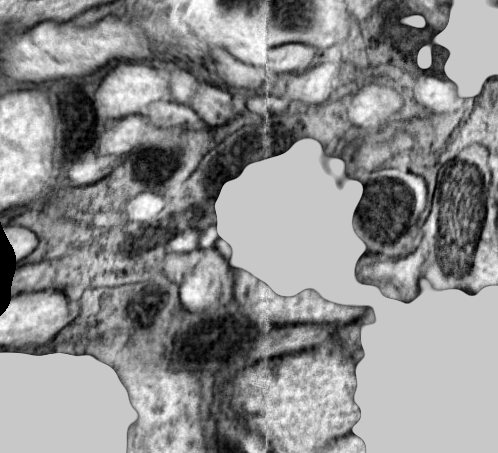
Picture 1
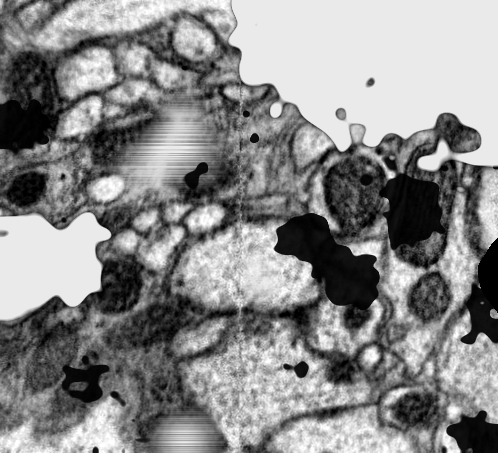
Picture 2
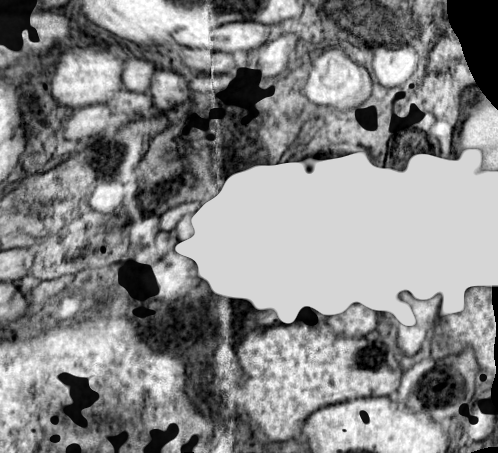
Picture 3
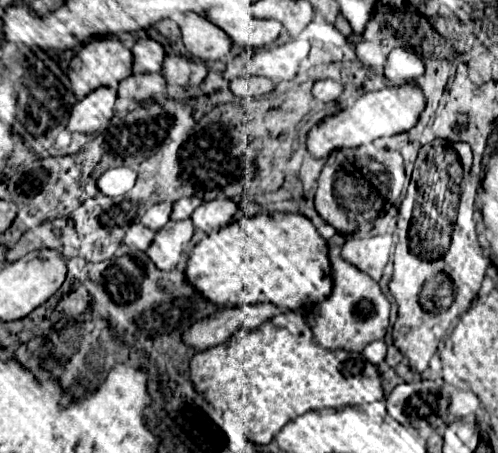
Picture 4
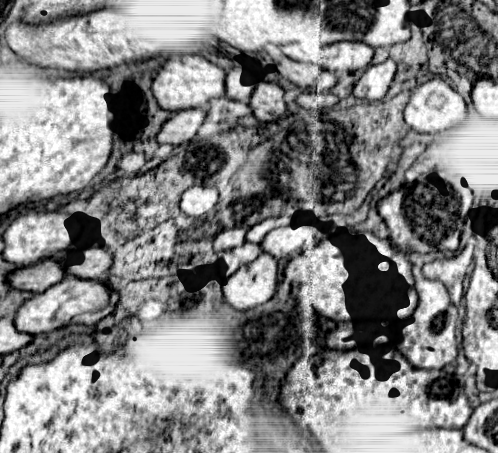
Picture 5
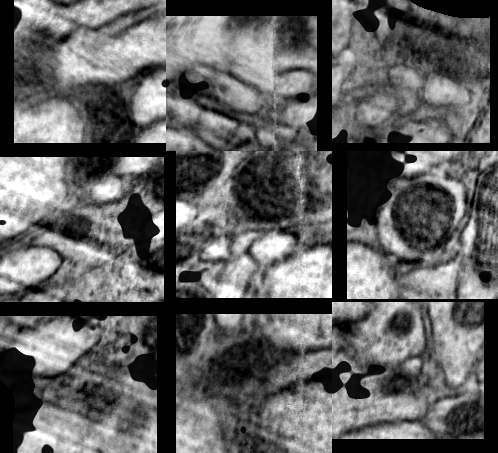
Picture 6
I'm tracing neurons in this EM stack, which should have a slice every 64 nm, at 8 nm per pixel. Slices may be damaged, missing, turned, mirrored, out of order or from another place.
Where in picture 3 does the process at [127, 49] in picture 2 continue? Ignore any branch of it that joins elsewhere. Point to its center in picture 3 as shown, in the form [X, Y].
[138, 75]

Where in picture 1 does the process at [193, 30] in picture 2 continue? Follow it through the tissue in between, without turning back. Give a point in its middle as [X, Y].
[235, 73]

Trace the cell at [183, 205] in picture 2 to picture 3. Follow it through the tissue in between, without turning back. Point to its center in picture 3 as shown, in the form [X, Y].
[172, 217]

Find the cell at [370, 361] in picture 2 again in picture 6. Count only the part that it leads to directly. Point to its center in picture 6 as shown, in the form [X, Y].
[412, 367]

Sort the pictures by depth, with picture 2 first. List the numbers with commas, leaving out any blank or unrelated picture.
2, 4, 6, 1, 5, 3

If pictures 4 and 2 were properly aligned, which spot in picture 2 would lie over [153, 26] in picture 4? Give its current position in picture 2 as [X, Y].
[145, 31]

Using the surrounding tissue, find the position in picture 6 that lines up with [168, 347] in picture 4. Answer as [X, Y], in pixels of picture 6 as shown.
[227, 396]

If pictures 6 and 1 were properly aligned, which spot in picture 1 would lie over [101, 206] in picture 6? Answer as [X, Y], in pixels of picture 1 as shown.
[79, 187]

